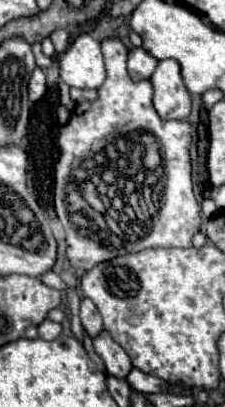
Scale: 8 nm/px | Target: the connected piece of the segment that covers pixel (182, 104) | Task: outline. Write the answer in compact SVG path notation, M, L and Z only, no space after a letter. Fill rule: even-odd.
M174 59L158 63L150 77L154 87L152 105L162 119L186 119L190 113L190 93L180 77L180 65Z

